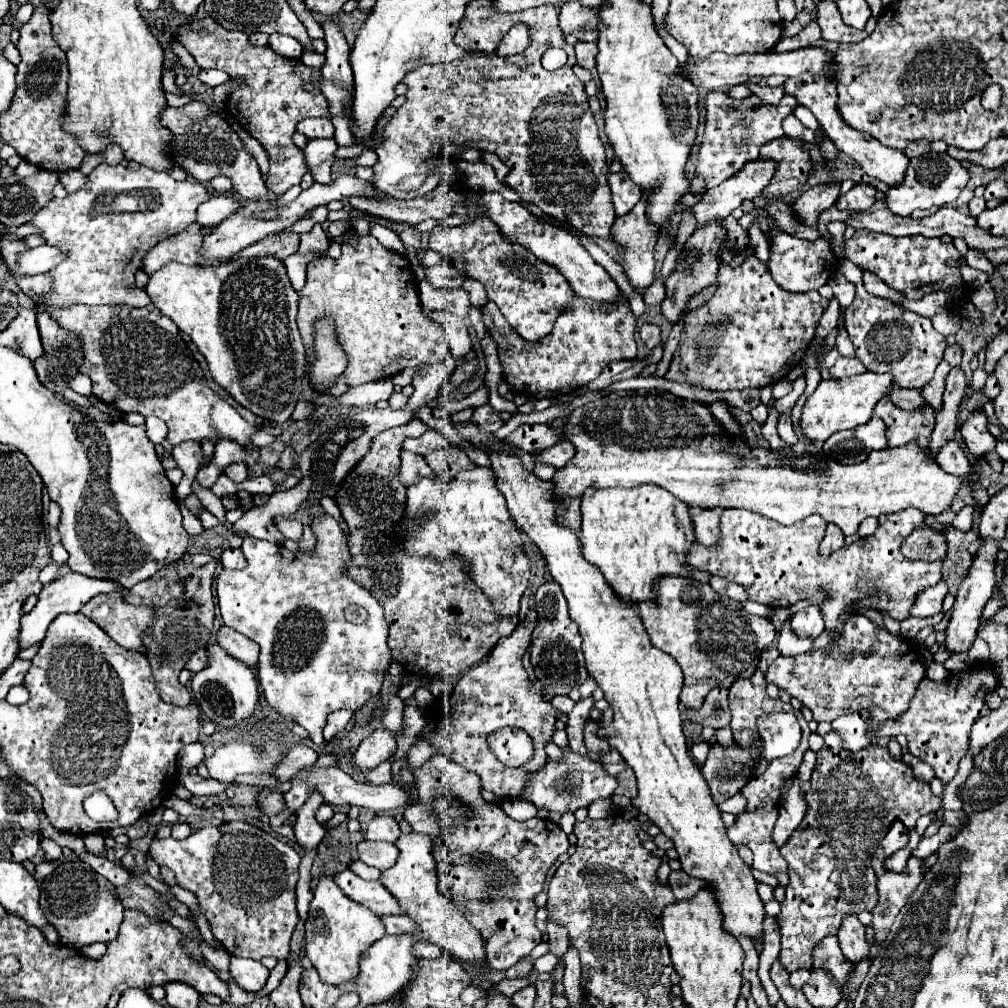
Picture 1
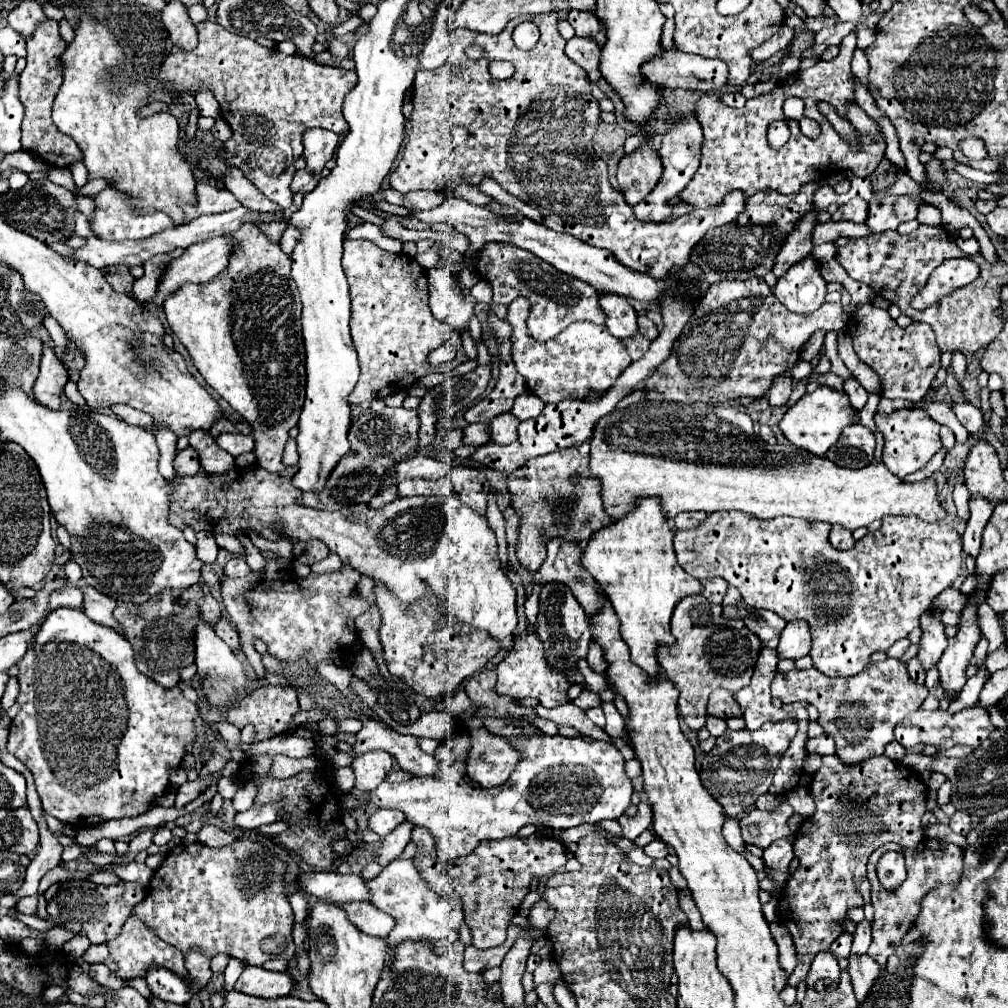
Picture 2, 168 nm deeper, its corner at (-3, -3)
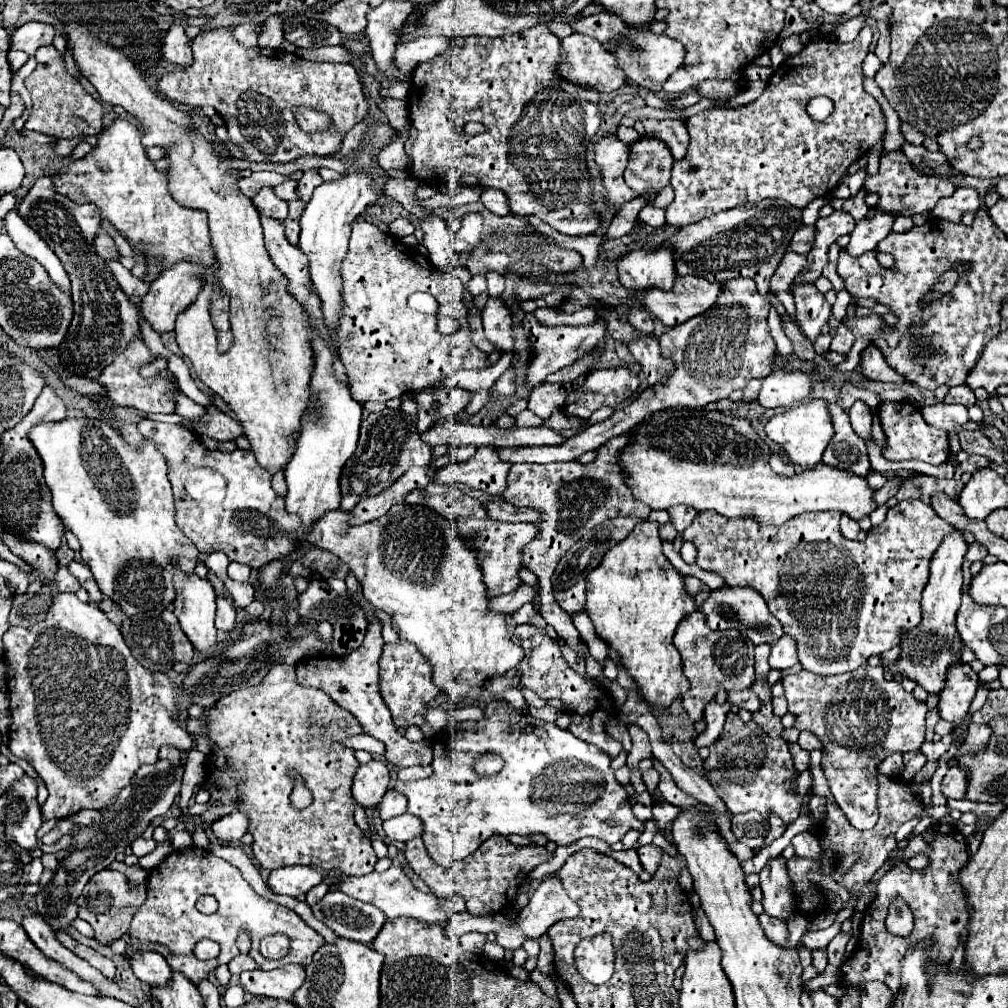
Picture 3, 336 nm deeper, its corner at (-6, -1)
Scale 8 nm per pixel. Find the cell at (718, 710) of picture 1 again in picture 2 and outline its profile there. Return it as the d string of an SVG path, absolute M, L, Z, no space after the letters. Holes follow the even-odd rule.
M714 690L714 694L710 694L708 700L708 712L716 718L732 718L732 716L742 716L742 710L734 698L734 694L730 694L728 690Z

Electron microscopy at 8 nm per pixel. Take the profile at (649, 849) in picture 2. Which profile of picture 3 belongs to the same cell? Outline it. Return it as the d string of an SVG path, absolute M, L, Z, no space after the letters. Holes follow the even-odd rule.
M645 844L637 852L639 852L639 858L641 858L643 868L653 874L657 870L661 858L663 858L663 850L659 846L655 846L655 844Z

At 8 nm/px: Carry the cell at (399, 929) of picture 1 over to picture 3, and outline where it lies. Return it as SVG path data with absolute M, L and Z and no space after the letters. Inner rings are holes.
M341 890L327 892L311 910L315 918L329 926L337 936L365 944L371 944L387 922L379 908L359 902Z

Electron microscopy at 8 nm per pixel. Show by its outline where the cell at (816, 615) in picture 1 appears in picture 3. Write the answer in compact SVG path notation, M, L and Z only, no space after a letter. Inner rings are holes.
M781 636L781 640L771 648L769 666L771 668L789 668L795 662L799 662L797 656L797 642L791 636Z

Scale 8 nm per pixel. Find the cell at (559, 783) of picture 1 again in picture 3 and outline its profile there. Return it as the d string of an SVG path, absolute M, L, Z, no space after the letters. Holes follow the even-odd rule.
M505 700L487 704L487 718L479 722L461 722L455 728L439 732L435 738L443 738L433 744L433 774L417 782L397 782L395 790L409 800L409 812L423 822L423 842L429 856L451 868L453 862L471 856L493 834L501 836L531 836L543 834L559 846L573 844L583 836L595 836L607 844L615 844L629 828L643 832L643 822L631 812L629 796L613 774L613 758L601 748L579 740L569 730L561 730L551 722L535 720L527 712L513 710ZM481 752L495 752L503 756L505 766L497 776L477 776L473 762Z

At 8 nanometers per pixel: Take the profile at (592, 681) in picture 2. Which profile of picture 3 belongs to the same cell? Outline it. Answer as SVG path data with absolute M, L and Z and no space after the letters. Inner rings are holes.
M617 436L603 446L595 450L595 460L589 464L581 464L577 460L573 462L555 462L555 464L527 464L519 462L513 464L509 476L507 476L507 490L503 498L513 504L513 506L527 506L527 508L537 508L543 512L543 518L535 522L539 536L533 538L523 550L523 566L529 568L531 572L537 574L541 592L539 592L539 614L547 624L551 624L559 638L573 650L577 652L583 660L587 660L589 648L579 636L573 620L561 612L559 604L553 600L553 588L551 588L551 574L561 556L577 542L581 536L585 536L589 530L601 526L607 520L613 518L641 518L647 520L651 514L651 508L645 508L645 504L637 504L633 496L629 496L629 490L625 488L625 480L621 480L621 468L617 468L615 454L621 450L629 438Z

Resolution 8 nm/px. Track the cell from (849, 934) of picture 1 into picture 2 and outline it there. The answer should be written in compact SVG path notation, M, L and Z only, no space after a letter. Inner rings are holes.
M864 954L864 956L850 958L848 970L850 970L850 978L852 978L852 986L854 986L858 1004L862 1004L866 1000L870 988L874 986L876 978L880 976L880 966L870 956Z

